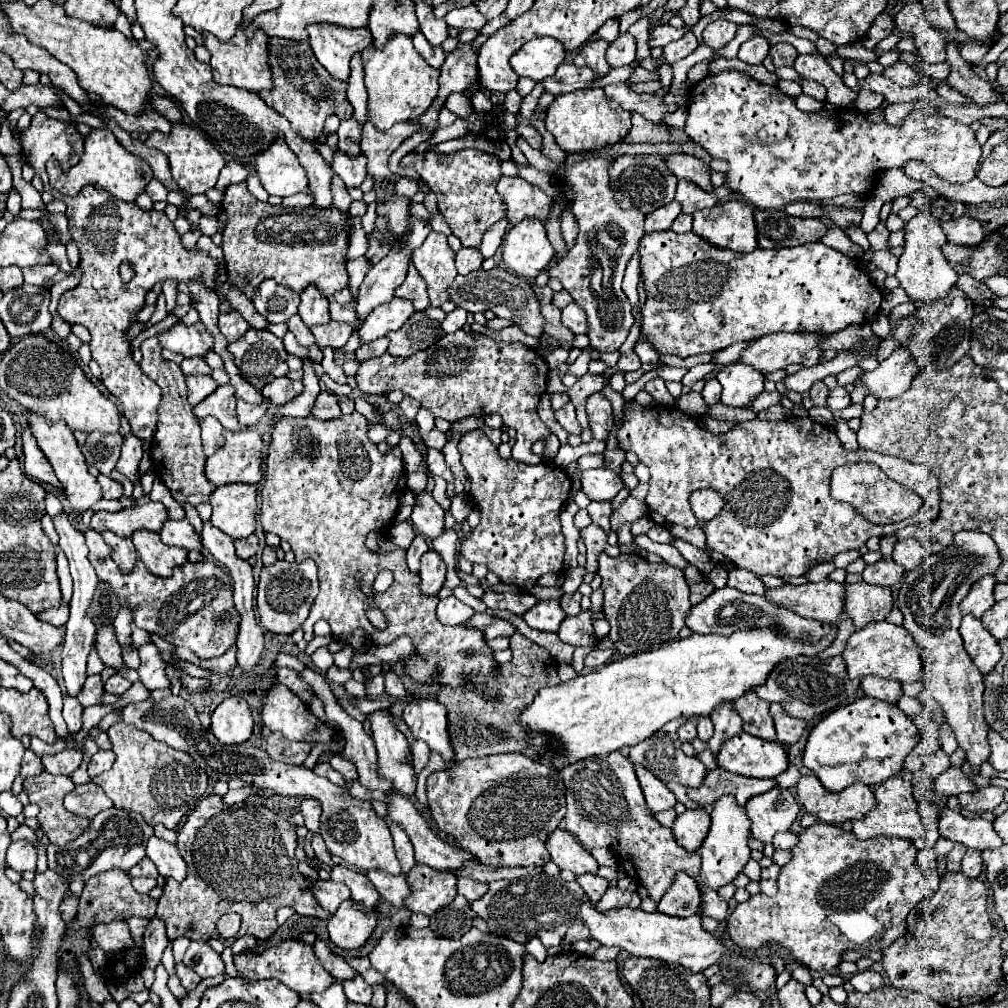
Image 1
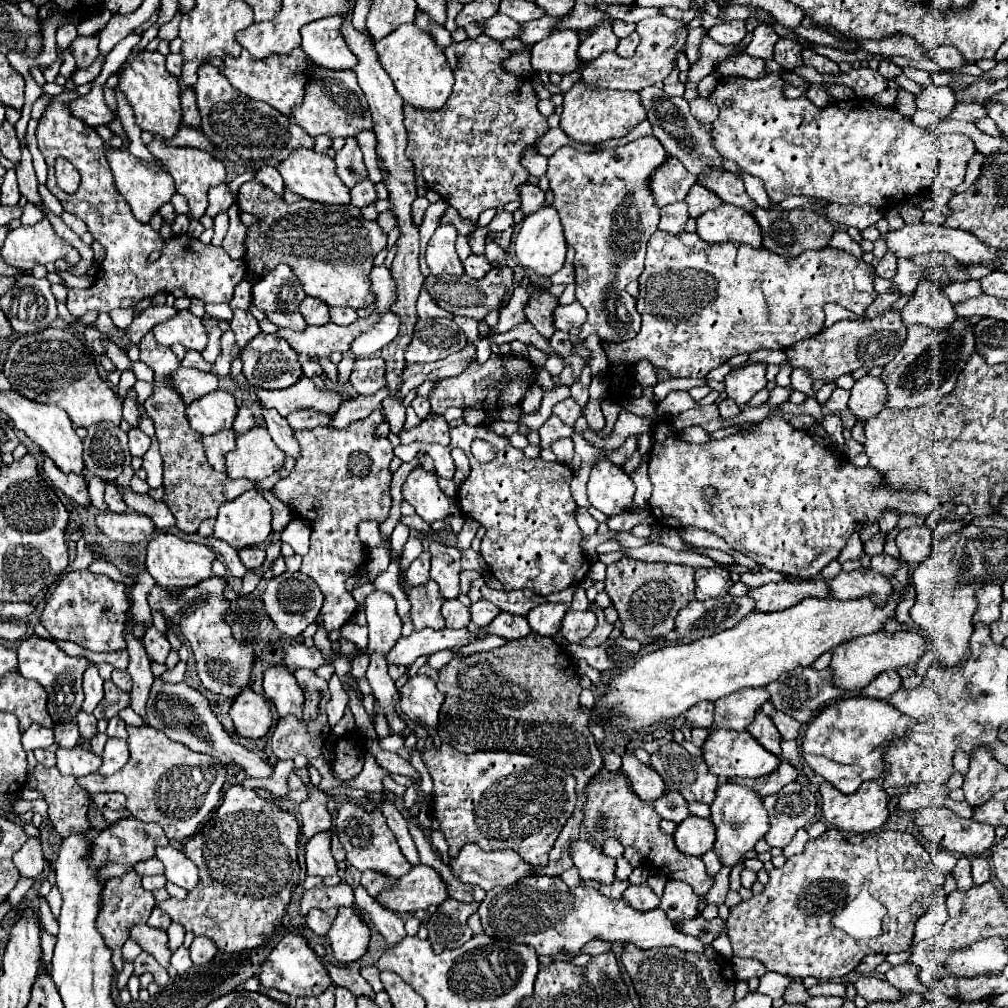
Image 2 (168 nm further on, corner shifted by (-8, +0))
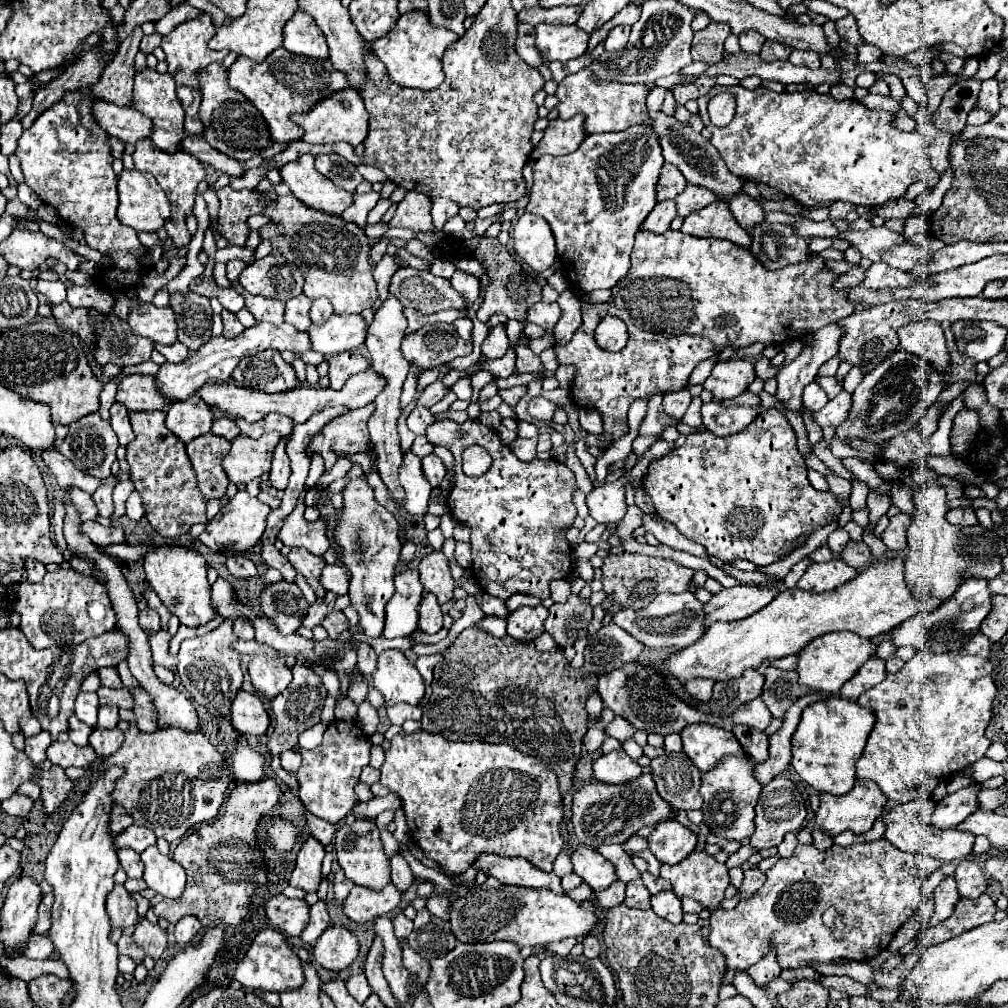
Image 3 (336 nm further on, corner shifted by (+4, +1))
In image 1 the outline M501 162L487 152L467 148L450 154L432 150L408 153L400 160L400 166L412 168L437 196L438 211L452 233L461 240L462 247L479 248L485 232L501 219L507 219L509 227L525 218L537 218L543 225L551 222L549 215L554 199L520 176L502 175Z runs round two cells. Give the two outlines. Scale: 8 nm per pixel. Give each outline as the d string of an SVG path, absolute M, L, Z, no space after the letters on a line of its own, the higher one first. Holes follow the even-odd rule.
M467 148L450 154L432 150L408 153L400 160L400 166L412 168L437 196L438 211L452 233L461 240L462 247L479 248L485 232L506 217L507 208L496 191L497 181L502 176L501 162L487 152Z
M502 175L497 181L496 191L507 208L505 219L509 227L516 226L525 218L537 218L543 225L551 222L549 215L554 199L539 186L529 184L520 176Z

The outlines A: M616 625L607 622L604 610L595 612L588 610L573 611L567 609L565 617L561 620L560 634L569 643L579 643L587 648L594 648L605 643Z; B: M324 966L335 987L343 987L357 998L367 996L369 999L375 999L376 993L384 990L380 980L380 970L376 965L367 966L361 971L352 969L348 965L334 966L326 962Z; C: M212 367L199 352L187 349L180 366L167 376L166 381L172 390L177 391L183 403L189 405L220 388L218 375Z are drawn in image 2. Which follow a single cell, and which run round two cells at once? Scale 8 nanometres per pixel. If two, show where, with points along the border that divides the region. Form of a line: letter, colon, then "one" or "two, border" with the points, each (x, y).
A: two, border (594, 612), (597, 620), (594, 628), (578, 642)
B: two, border (360, 971), (360, 975), (375, 993)
C: two, border (180, 366), (192, 367), (203, 371), (212, 370)

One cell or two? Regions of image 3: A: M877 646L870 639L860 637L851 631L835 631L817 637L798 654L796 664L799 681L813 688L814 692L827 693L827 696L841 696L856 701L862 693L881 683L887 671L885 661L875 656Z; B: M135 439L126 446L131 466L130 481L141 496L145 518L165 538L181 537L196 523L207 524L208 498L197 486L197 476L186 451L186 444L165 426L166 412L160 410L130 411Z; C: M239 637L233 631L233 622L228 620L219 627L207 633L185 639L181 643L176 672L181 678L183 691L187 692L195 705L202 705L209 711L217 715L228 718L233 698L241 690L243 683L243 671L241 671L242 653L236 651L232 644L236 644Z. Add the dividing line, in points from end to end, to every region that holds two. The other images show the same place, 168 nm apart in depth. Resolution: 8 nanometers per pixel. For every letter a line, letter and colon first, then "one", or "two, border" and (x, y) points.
A: two, border (874, 656), (839, 690), (839, 694)
B: one
C: one

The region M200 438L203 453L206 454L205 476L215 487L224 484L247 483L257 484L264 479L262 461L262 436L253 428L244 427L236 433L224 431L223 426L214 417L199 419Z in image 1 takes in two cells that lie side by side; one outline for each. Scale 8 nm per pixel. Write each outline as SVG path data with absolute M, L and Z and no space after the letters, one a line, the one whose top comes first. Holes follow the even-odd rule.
M214 417L199 419L199 426L203 453L206 457L211 456L223 446L223 426Z
M244 427L236 433L224 431L224 443L220 450L206 457L204 471L209 483L215 487L224 484L247 483L257 484L264 479L262 461L262 436L253 428Z

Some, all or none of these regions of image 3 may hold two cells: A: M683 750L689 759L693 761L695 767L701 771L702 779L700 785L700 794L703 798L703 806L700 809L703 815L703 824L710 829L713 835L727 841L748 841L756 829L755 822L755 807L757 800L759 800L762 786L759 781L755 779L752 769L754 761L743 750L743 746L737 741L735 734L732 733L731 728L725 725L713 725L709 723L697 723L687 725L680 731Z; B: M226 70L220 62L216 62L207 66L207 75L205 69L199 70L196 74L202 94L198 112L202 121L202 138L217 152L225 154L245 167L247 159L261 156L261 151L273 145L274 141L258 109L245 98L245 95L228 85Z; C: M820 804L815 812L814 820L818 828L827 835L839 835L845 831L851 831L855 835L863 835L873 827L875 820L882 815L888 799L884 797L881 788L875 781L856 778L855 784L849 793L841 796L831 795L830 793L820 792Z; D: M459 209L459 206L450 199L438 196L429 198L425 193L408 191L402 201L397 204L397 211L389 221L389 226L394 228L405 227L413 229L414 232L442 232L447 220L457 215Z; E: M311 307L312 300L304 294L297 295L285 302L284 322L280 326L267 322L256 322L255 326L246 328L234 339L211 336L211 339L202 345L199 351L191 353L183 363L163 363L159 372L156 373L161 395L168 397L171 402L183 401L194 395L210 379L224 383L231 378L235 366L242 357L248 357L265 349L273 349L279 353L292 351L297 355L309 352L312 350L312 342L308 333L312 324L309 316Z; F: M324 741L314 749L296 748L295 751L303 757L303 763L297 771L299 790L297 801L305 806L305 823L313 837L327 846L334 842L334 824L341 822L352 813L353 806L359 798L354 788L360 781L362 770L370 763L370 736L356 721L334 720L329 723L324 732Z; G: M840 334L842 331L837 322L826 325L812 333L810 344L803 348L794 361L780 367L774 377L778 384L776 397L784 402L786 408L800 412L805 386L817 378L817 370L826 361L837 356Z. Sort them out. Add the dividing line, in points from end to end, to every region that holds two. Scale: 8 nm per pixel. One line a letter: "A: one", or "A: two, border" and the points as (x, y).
A: two, border (749, 758), (745, 756), (727, 756), (715, 768), (702, 774)
B: one
C: one
D: two, border (431, 198), (429, 214), (432, 227), (435, 230)
E: two, border (284, 322), (288, 322), (299, 330), (307, 331)
F: two, border (306, 811), (308, 810), (321, 819), (333, 824)
G: one

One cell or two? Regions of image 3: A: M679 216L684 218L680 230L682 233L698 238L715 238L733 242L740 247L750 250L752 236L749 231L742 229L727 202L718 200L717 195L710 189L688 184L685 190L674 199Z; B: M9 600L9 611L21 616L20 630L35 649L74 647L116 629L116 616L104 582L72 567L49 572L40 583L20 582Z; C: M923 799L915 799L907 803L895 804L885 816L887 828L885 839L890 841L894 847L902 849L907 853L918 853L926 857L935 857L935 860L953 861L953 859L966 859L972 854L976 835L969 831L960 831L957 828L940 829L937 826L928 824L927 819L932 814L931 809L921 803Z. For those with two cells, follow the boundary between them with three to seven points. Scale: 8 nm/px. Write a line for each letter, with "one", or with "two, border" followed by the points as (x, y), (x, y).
A: two, border (717, 200), (700, 209), (683, 217)
B: one
C: one

